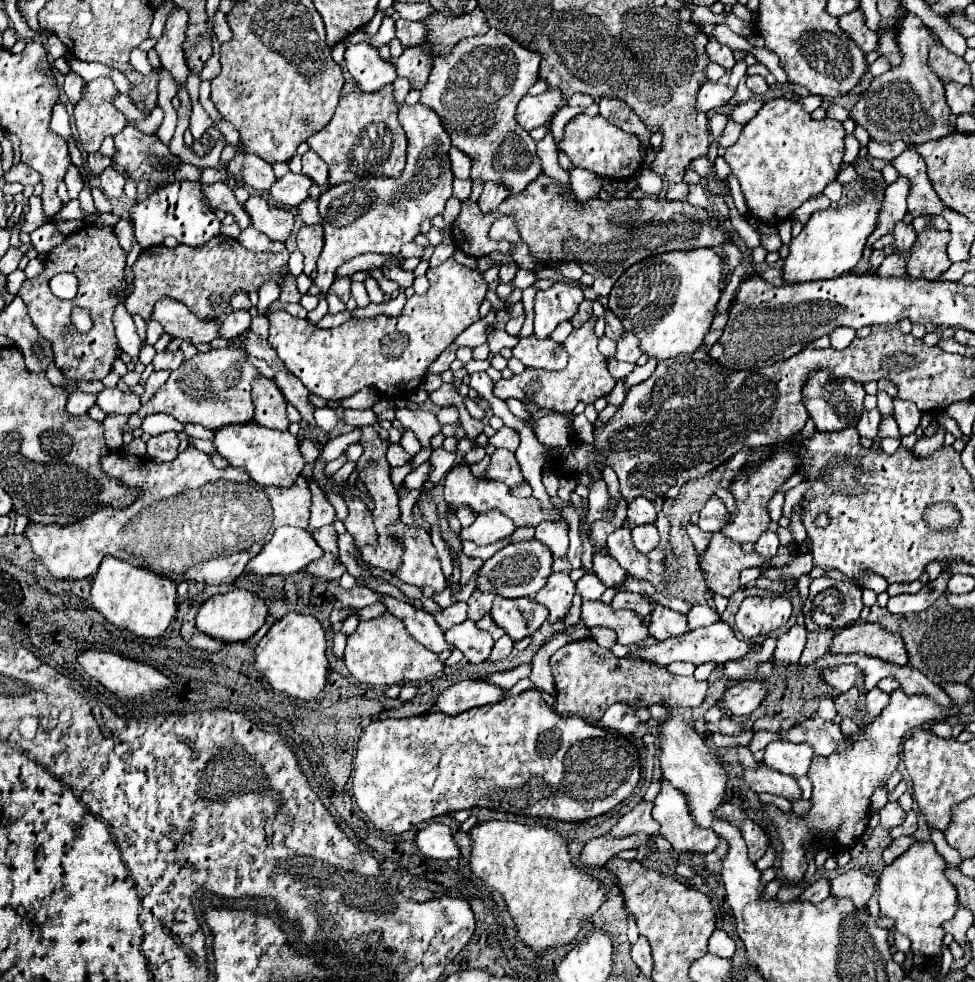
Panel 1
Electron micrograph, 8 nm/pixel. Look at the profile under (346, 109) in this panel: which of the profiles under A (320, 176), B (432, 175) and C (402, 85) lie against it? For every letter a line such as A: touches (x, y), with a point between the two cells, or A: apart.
A: touches (325, 163)
B: touches (383, 176)
C: touches (394, 95)

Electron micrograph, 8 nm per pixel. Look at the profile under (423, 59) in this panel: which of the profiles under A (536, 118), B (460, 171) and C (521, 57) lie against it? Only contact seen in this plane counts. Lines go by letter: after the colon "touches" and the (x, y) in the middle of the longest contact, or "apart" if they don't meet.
A: apart
B: apart
C: touches (429, 74)

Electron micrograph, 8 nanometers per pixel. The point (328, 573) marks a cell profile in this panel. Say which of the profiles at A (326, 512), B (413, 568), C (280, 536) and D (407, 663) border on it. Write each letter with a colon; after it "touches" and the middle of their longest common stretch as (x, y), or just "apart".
A: apart
B: apart
C: touches (314, 561)
D: apart

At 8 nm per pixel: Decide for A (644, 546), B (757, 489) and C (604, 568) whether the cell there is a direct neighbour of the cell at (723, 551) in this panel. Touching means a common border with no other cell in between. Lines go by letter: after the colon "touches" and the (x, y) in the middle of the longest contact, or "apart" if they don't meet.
A: apart
B: touches (730, 538)
C: apart

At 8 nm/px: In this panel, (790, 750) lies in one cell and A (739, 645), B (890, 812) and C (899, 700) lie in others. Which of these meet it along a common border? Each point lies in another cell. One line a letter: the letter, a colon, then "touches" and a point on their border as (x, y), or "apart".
A: apart
B: apart
C: touches (810, 765)

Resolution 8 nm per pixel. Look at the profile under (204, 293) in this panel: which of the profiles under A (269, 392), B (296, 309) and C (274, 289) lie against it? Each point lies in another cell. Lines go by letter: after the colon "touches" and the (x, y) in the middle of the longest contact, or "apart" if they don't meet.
A: apart
B: touches (287, 302)
C: touches (276, 282)

